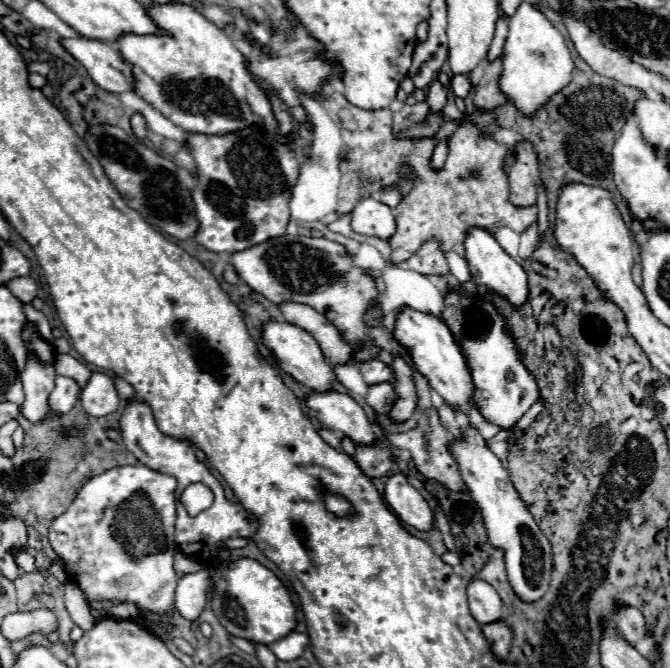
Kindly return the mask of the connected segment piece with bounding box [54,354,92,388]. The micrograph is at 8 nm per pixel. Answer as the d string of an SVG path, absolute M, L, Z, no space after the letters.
M56 354L54 368L60 376L68 376L68 378L76 380L80 388L84 388L84 384L88 384L88 376L92 376L92 370L86 364L72 358L70 354Z

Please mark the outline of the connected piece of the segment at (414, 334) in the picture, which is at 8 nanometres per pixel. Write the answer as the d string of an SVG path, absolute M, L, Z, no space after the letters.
M404 308L398 314L394 338L402 342L404 348L410 350L418 372L428 378L430 386L444 398L444 402L452 410L470 414L476 408L472 404L472 376L468 376L468 364L464 364L464 352L456 348L452 332L448 332L448 326L440 318L416 312L412 308Z

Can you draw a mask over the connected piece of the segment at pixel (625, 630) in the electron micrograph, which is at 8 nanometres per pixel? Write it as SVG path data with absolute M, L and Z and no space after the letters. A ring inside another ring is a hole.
M622 608L614 616L614 622L616 622L616 628L620 630L620 634L624 636L624 640L628 640L628 644L632 644L632 646L636 646L636 642L646 636L644 616L636 608Z

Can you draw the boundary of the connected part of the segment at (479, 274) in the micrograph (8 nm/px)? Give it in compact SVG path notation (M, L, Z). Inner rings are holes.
M474 228L468 232L464 246L466 246L466 260L472 270L474 282L478 286L484 286L494 296L508 300L512 304L512 308L522 308L524 300L528 300L528 276L526 276L524 268L502 250L502 246L496 242L496 238L482 228Z

